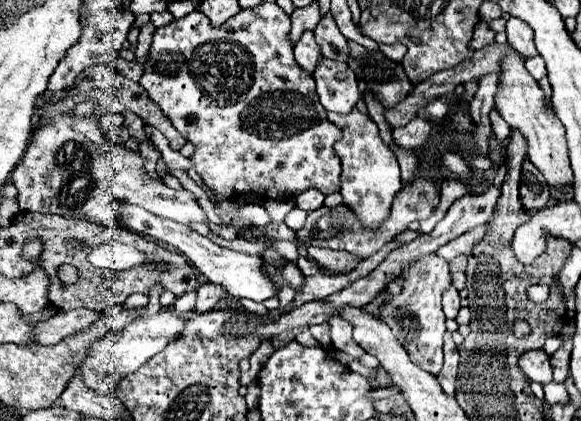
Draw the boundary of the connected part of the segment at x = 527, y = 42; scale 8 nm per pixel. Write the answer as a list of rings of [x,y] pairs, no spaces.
[[[510,17],[506,23],[507,42],[526,59],[536,57],[538,51],[532,43],[532,29],[528,24],[517,17]]]

